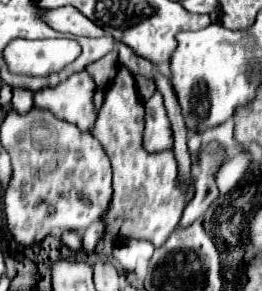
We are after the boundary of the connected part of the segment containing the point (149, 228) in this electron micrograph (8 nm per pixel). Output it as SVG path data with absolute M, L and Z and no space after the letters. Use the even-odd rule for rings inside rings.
M121 64L111 86L105 90L105 102L99 110L99 116L97 116L97 122L93 128L95 138L103 144L105 152L111 160L111 166L113 166L113 208L109 208L109 214L105 214L105 218L103 218L109 236L107 236L107 242L97 248L97 250L105 250L107 254L111 254L111 250L115 246L115 236L117 238L145 238L145 240L151 240L153 246L163 246L165 240L169 238L169 234L175 230L185 206L191 202L191 198L195 194L193 184L181 184L181 180L177 176L179 166L171 152L145 154L145 150L141 146L143 118L145 118L145 108L143 108L143 102L137 100L137 88L135 88L133 74L127 70L127 66Z

